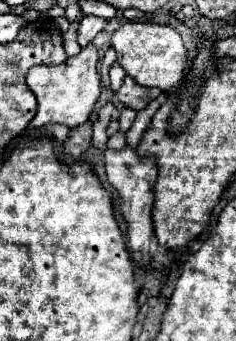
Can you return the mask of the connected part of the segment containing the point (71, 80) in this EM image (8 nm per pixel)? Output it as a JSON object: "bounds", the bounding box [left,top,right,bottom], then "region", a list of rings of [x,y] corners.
{"bounds":[26,44,100,128],"region":[[[88,44],[78,56],[68,58],[64,64],[32,66],[26,74],[26,84],[38,100],[38,112],[28,124],[28,128],[40,128],[46,124],[64,124],[68,128],[76,128],[84,124],[100,96],[100,76],[96,72],[96,64],[98,52],[94,44]]]}

